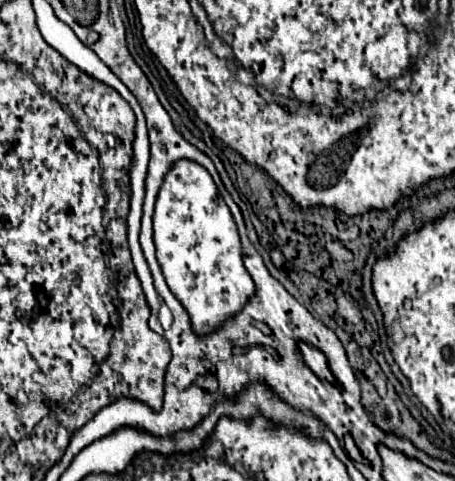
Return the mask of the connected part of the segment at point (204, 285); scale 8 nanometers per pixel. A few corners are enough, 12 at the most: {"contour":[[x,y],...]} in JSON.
{"contour":[[201,165],[157,195],[157,261],[207,335],[255,295],[231,211]]}

